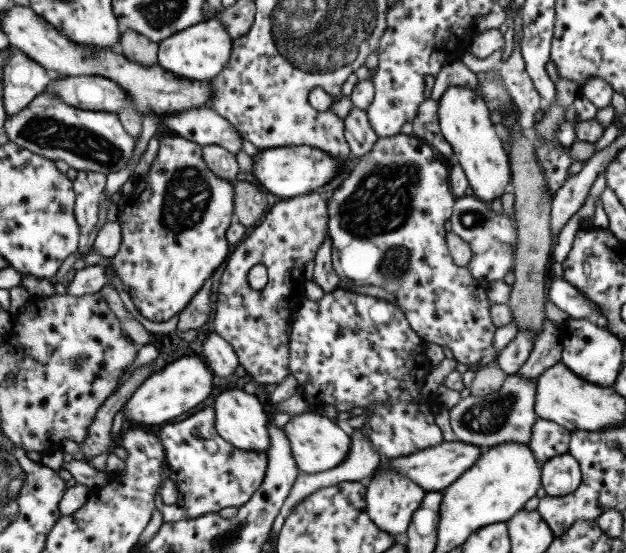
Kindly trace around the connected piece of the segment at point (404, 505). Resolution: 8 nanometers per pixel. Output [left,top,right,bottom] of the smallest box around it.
[365,466,425,535]

